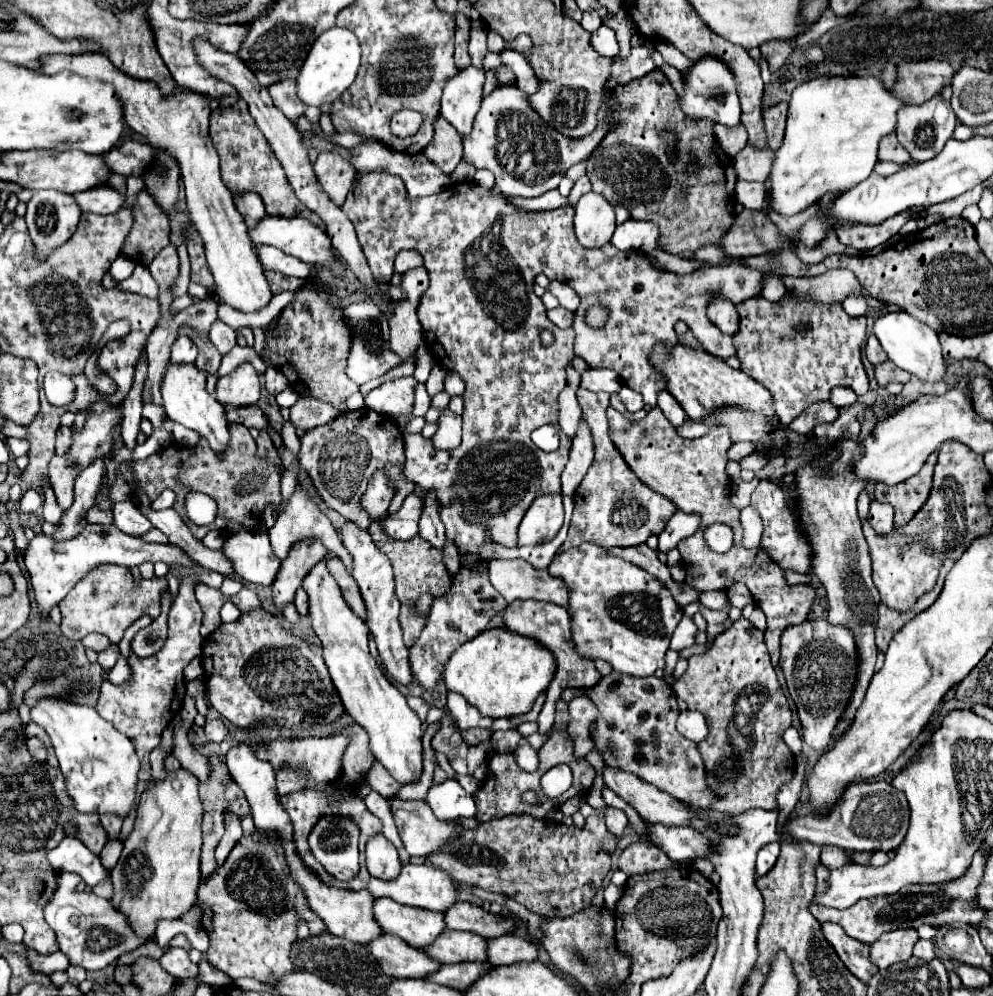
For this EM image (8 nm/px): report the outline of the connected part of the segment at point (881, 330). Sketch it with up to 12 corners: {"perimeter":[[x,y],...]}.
{"perimeter":[[902,310],[874,314],[874,336],[902,370],[944,376],[938,334]]}

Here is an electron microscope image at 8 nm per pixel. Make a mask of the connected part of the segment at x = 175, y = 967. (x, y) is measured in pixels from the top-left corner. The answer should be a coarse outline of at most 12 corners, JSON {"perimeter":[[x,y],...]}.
{"perimeter":[[170,948],[160,966],[178,980],[198,978],[184,948]]}

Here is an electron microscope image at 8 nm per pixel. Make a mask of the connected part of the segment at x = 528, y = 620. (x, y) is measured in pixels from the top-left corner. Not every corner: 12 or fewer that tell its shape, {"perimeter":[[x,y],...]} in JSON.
{"perimeter":[[514,600],[504,628],[554,654],[556,674],[538,716],[538,734],[554,724],[564,688],[592,688],[600,674],[570,642],[566,608]]}

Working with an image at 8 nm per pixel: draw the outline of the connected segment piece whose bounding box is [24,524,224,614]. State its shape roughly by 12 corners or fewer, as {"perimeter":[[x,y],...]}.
{"perimeter":[[86,524],[56,542],[38,532],[24,564],[40,612],[102,564],[194,566],[178,546],[142,542],[116,524]]}

